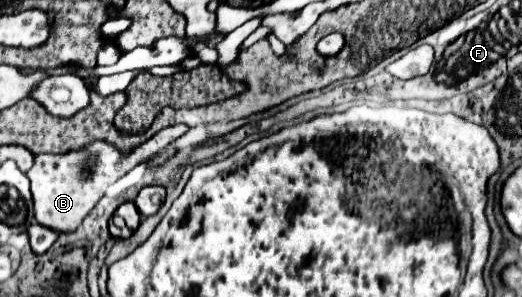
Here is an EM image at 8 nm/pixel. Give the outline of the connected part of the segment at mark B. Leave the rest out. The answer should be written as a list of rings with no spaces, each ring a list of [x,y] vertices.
[[[172,125],[156,135],[152,135],[148,141],[136,145],[128,153],[116,149],[116,145],[108,141],[92,141],[84,149],[74,149],[68,153],[42,153],[36,155],[32,169],[26,173],[32,183],[32,197],[34,197],[34,217],[40,225],[50,227],[60,233],[74,231],[82,219],[90,213],[90,209],[98,203],[98,199],[104,195],[110,183],[124,177],[134,165],[148,161],[156,151],[166,147],[170,141],[178,139],[188,131],[186,125]]]

